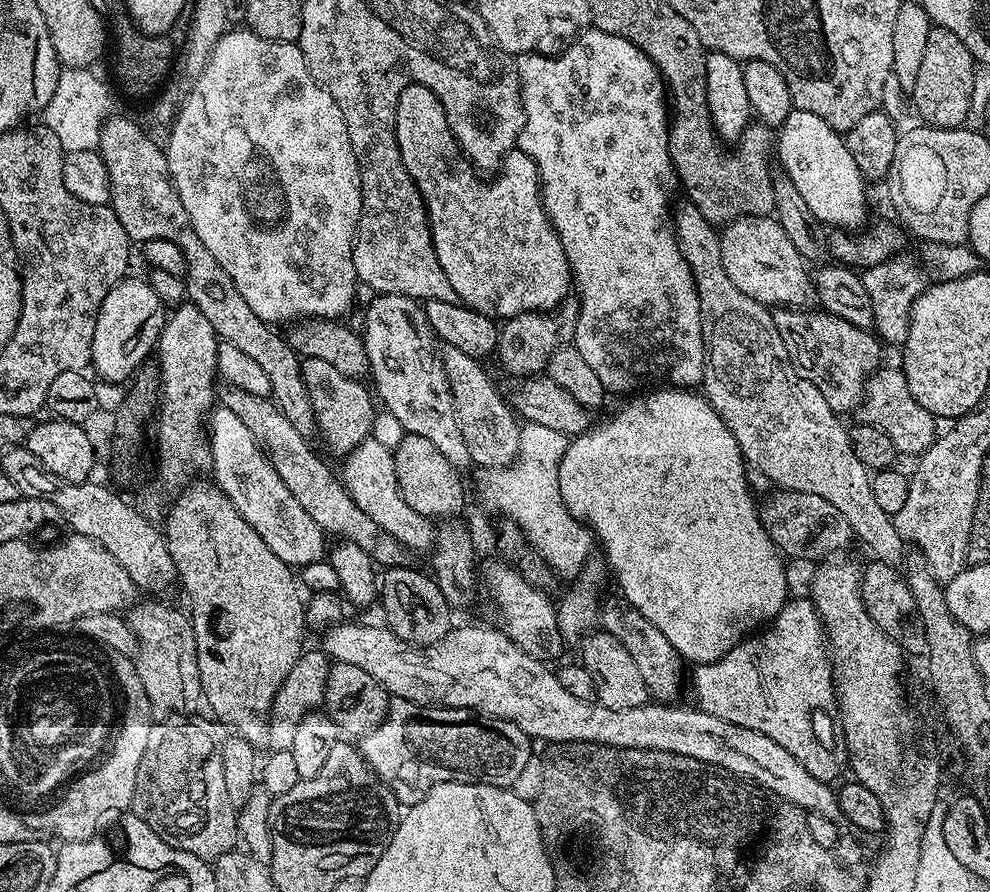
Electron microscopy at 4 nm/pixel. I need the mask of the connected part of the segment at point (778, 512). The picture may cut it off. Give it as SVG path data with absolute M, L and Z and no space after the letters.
M787 490L773 491L768 498L768 512L761 511L760 520L777 549L785 557L793 556L796 560L820 562L825 558L832 558L828 556L842 551L848 543L853 543L852 527L850 522L846 522L846 514L830 506L826 498L818 498L818 494Z

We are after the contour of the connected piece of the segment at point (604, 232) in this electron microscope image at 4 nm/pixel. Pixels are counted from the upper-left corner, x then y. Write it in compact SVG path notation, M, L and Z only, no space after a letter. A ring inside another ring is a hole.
M589 27L587 30L581 31L576 41L565 50L561 56L539 56L539 51L533 50L527 54L520 54L515 57L514 63L516 66L516 73L520 79L520 97L522 98L522 106L524 107L524 128L520 132L520 138L518 141L519 151L526 153L530 158L534 158L534 162L538 168L538 174L540 177L540 197L542 202L546 202L546 194L548 194L548 184L552 184L552 188L556 188L556 184L560 184L560 188L564 188L564 192L556 192L556 196L572 196L572 200L552 200L552 212L548 216L556 216L556 221L552 224L560 224L560 228L564 228L564 237L560 240L564 251L566 252L566 258L568 266L572 272L572 279L576 298L580 302L580 310L578 316L578 325L575 326L575 338L572 346L578 350L578 354L582 355L582 358L589 364L594 371L594 374L598 375L599 381L602 382L602 386L605 391L612 392L628 392L624 394L632 394L639 390L648 390L653 386L671 386L674 388L687 388L689 390L695 389L697 386L704 383L704 343L702 342L702 322L700 321L700 303L698 302L698 290L696 289L696 283L692 277L692 271L690 266L686 262L686 258L680 253L680 245L676 243L676 234L674 231L673 221L670 219L670 208L668 212L668 188L664 183L667 182L668 176L673 175L674 169L672 166L672 159L668 153L668 129L670 127L670 101L666 95L666 85L660 78L660 71L654 66L652 59L645 54L645 52L638 46L634 46L634 42L630 42L622 38L621 36L615 36L609 32L603 32L596 27ZM620 100L636 100L636 116L624 116L624 108L620 108Z

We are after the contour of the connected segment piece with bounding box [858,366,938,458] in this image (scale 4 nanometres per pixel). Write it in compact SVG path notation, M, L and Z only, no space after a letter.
M899 367L877 368L864 388L864 399L858 409L858 415L859 423L882 430L882 434L886 434L890 442L894 442L897 453L904 455L905 452L906 455L912 456L911 458L923 454L936 441L938 435L937 417L932 416L930 410L926 410L926 406L918 406L918 398L910 394L910 386Z

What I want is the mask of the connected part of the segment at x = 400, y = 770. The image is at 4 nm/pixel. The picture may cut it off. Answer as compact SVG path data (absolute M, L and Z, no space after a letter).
M399 698L389 703L386 718L377 728L359 737L358 747L372 773L404 806L417 804L434 786L455 780L460 784L489 784L495 788L511 789L514 778L522 774L526 762L534 759L533 741L508 720L477 718L466 708L425 706Z

